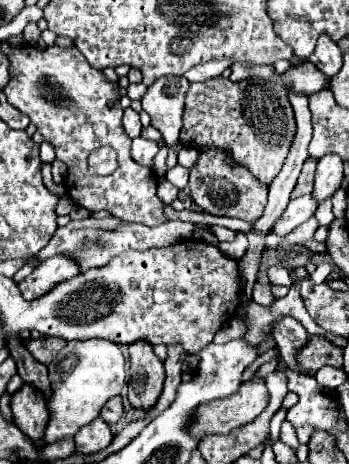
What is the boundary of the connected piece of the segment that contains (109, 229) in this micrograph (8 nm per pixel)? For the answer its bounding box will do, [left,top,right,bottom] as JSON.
[36,216,194,272]

